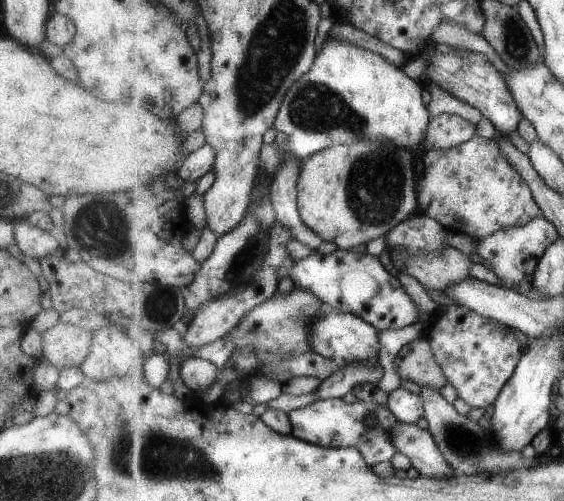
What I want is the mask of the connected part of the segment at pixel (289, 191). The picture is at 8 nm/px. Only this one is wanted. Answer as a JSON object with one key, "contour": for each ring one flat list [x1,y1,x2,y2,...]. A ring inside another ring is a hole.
{"contour":[[286,158,278,164,269,195,277,213,277,221,295,235,296,240,316,249,325,240,302,221,297,202,298,182,303,163,298,158]]}

